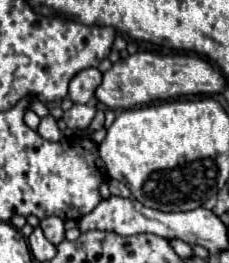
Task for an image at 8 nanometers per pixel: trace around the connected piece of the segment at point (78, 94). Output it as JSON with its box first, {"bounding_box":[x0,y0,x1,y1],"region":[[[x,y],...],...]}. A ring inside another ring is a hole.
{"bounding_box":[69,68,101,104],"region":[[[85,68],[83,72],[77,72],[71,78],[69,98],[75,104],[87,104],[93,98],[99,84],[101,84],[101,72],[97,68]]]}

